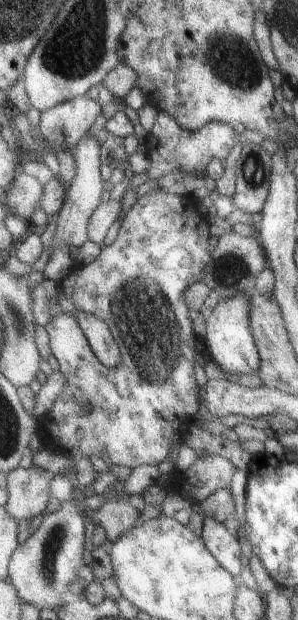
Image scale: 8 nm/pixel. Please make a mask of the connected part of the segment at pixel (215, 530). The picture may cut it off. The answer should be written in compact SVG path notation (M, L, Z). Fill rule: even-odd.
M215 518L203 519L202 538L212 552L215 559L235 577L239 577L243 565L241 564L241 541L235 533L231 533L223 522Z

